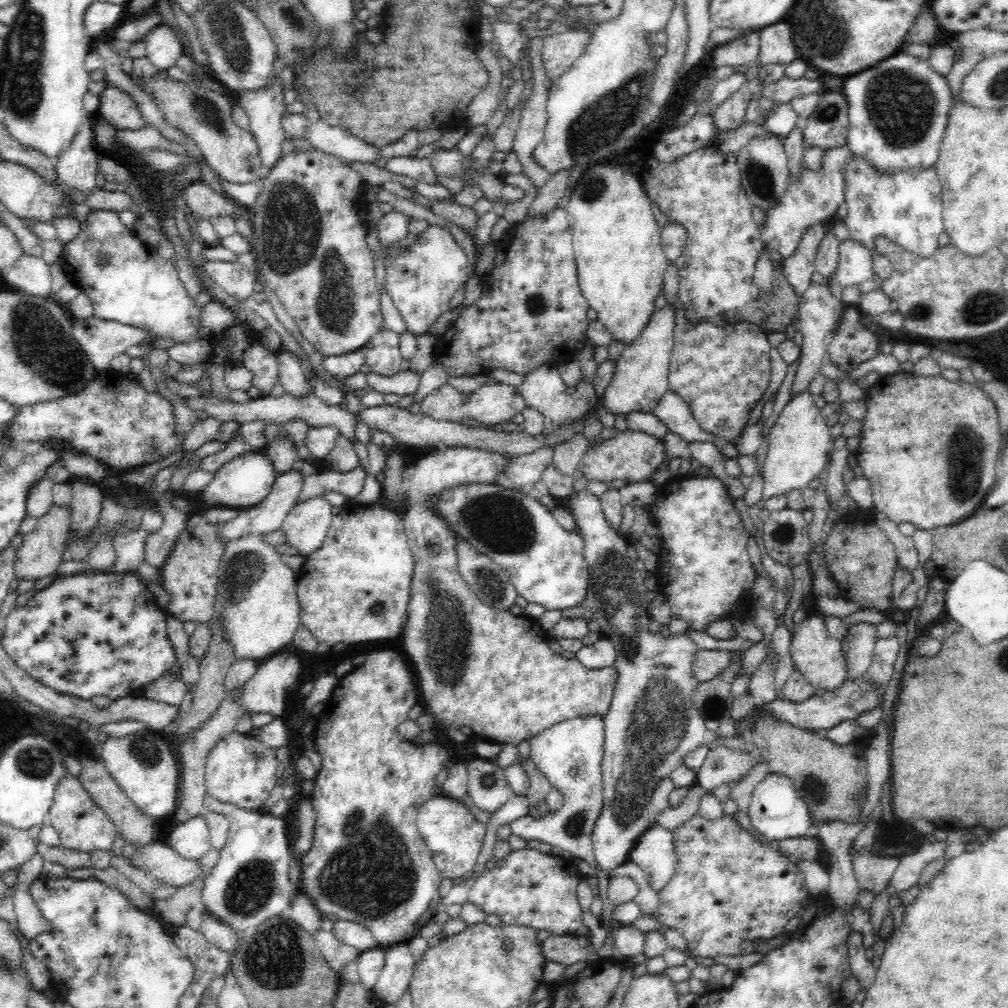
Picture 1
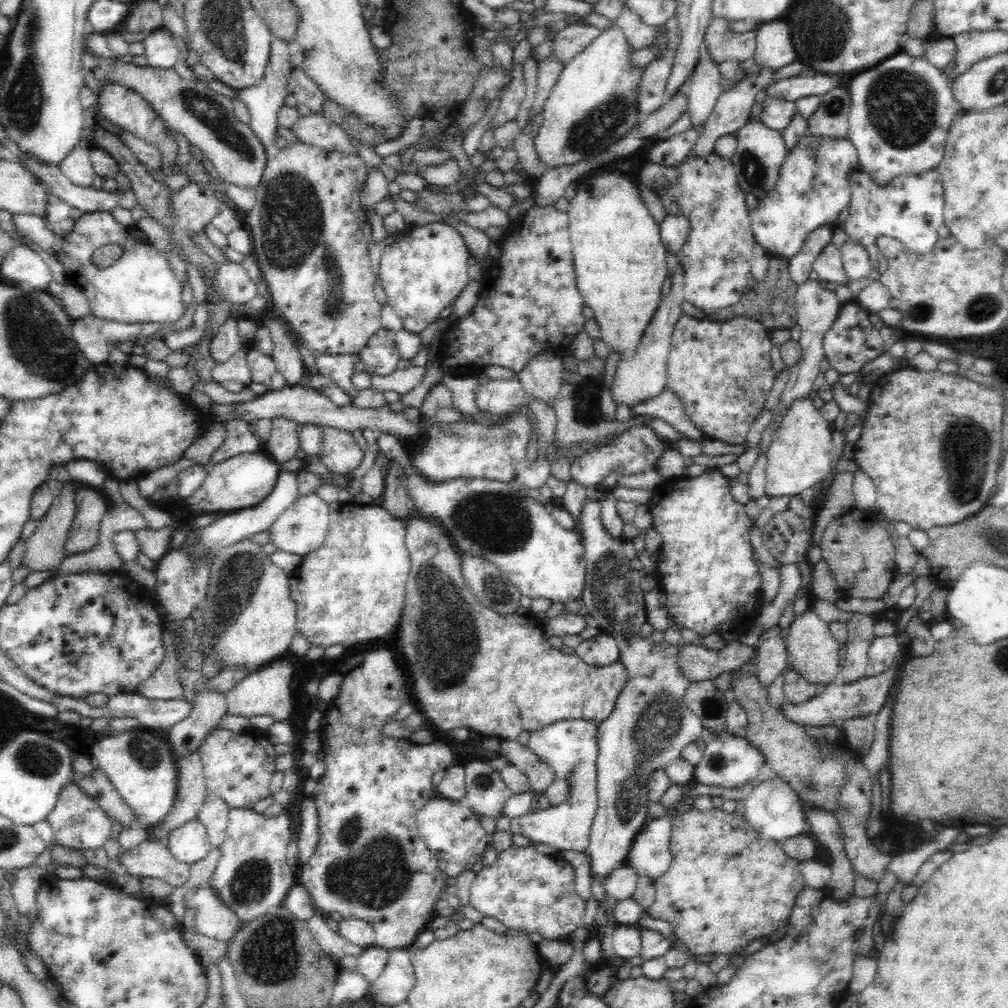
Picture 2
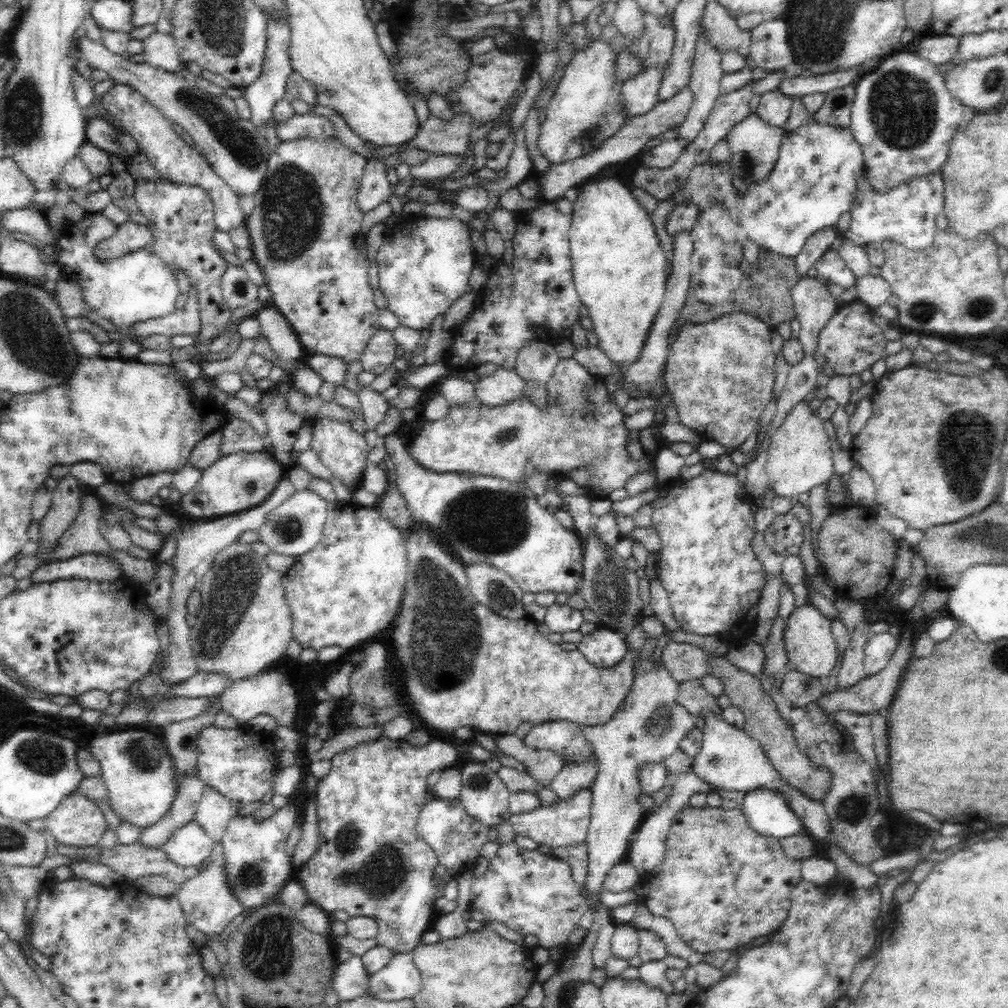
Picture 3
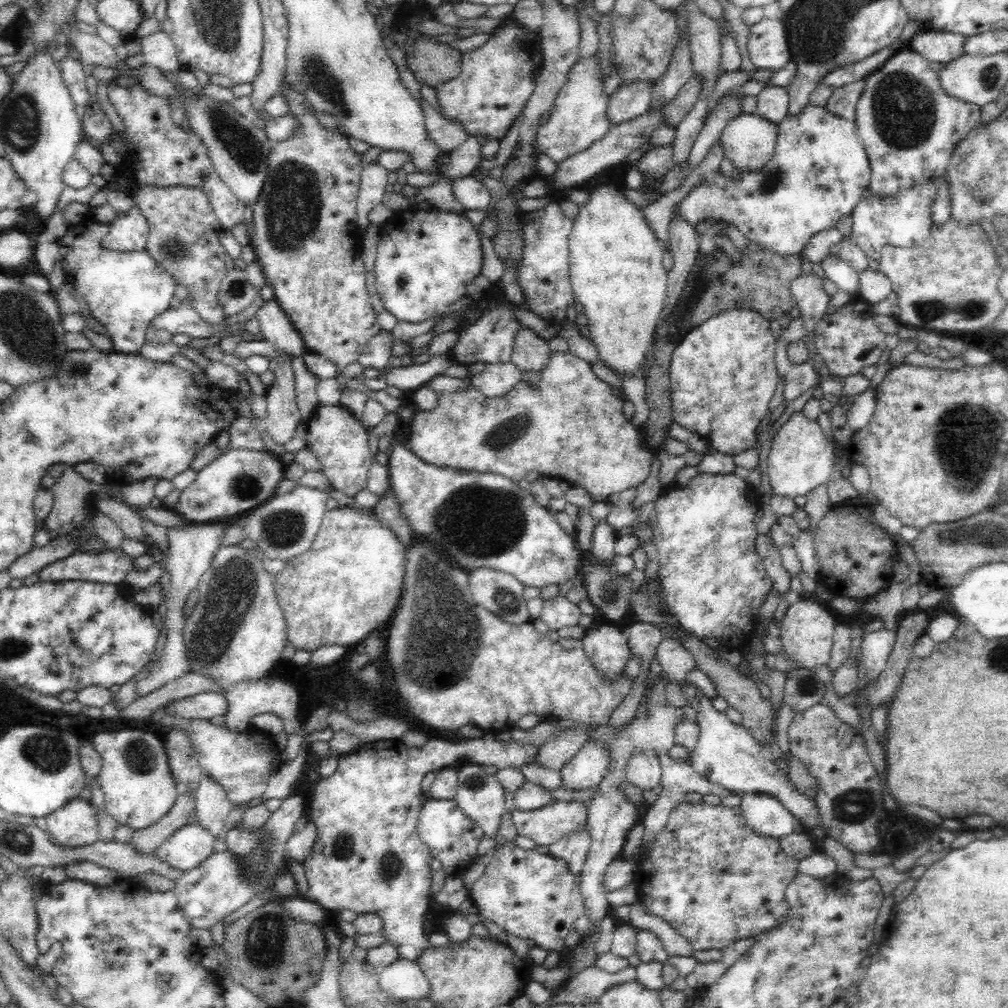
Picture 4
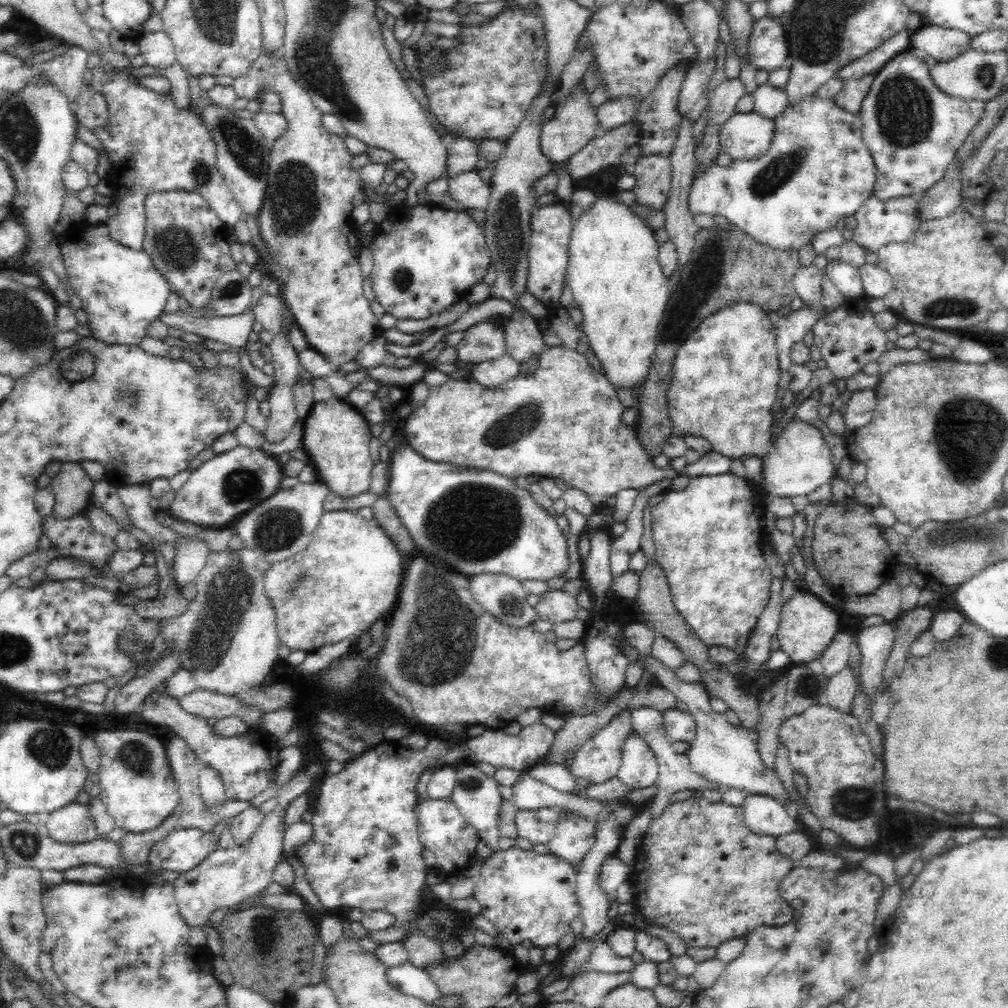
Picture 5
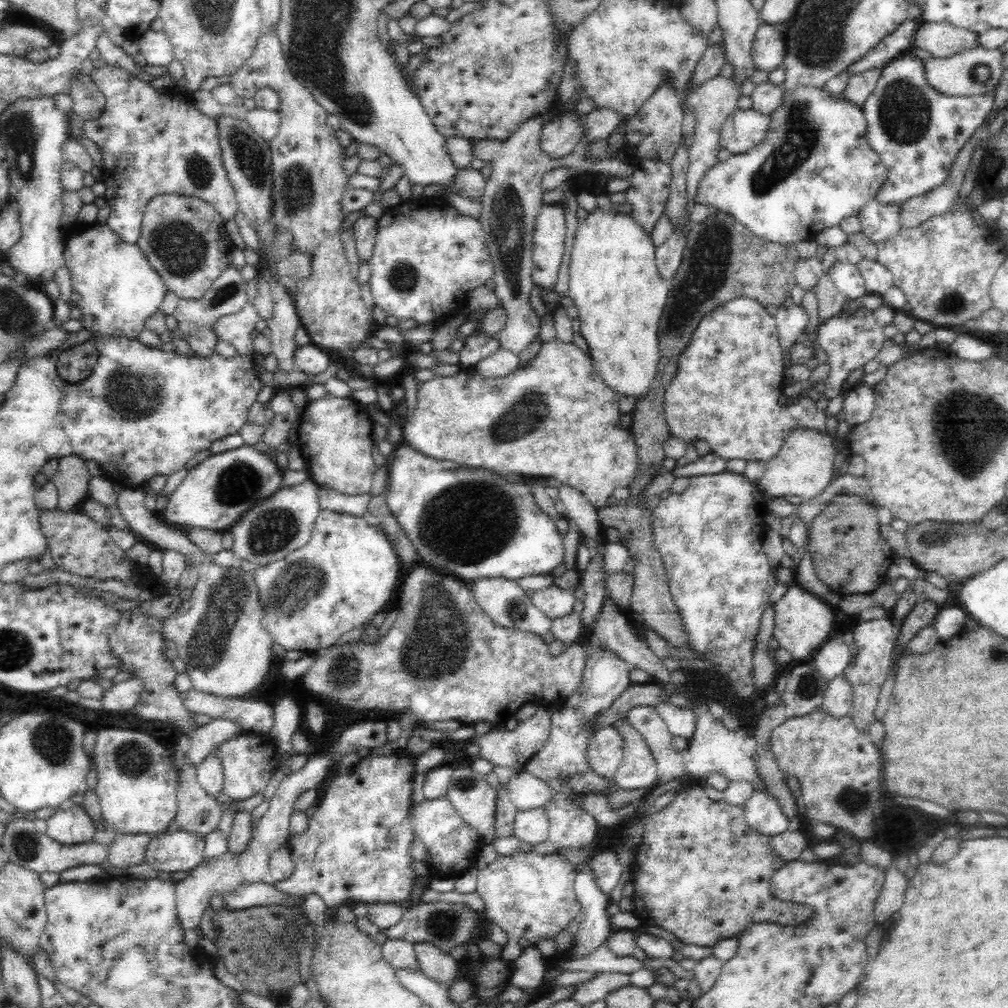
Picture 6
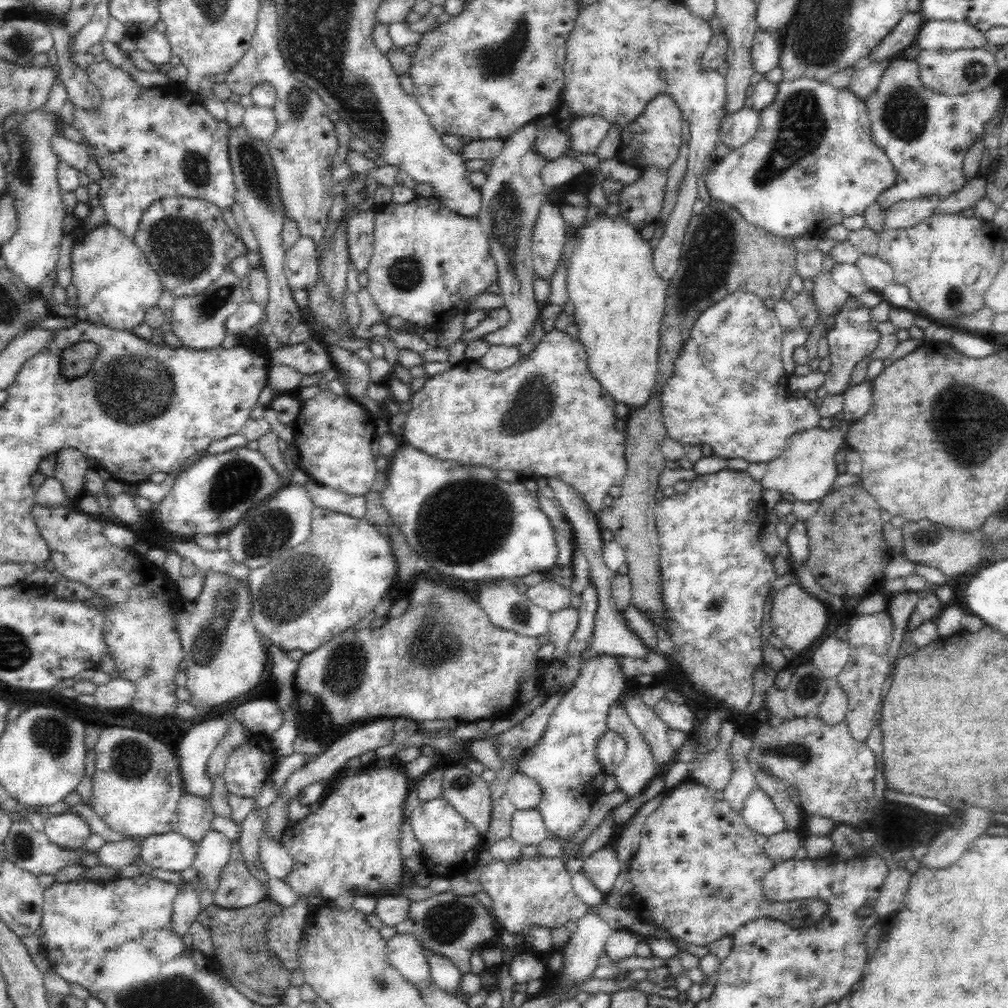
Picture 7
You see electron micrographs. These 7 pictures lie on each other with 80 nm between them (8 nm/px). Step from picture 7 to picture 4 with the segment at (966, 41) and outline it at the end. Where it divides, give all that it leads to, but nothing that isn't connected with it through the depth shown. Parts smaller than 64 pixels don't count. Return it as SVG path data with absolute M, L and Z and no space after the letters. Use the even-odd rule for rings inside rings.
M919 30L909 40L907 47L914 50L930 63L948 63L958 59L964 53L964 35L936 30Z

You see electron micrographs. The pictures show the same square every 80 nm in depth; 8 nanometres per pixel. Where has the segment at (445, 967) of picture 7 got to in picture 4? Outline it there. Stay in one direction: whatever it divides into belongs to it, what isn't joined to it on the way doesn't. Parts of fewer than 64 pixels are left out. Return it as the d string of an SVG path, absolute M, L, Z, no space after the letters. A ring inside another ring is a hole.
M487 731L482 738L468 738L463 742L453 743L446 742L440 738L430 739L426 742L424 748L416 750L416 748L405 748L399 740L385 740L376 741L370 744L362 744L359 748L355 748L350 753L342 754L338 756L338 767L337 770L328 777L321 777L316 784L314 792L312 792L312 802L310 802L310 810L307 815L310 820L314 821L318 836L310 854L304 858L301 862L303 869L306 873L306 878L309 884L307 895L304 898L310 901L316 901L326 912L339 912L344 908L356 912L356 914L374 913L382 918L381 932L384 933L385 942L396 947L400 959L408 959L417 962L417 958L423 950L429 949L430 943L428 942L428 935L424 932L424 920L426 920L426 912L430 908L430 882L432 880L432 868L430 866L430 849L425 842L419 837L417 831L417 822L419 812L422 804L427 798L427 794L422 791L422 778L428 774L428 772L437 772L444 767L449 767L450 764L456 762L459 758L468 756L470 760L477 765L491 765L497 766L497 768L512 767L519 772L519 768L523 764L530 764L535 761L535 754L537 753L538 747L533 744L522 744L521 742L503 742L503 740L496 740L495 732Z

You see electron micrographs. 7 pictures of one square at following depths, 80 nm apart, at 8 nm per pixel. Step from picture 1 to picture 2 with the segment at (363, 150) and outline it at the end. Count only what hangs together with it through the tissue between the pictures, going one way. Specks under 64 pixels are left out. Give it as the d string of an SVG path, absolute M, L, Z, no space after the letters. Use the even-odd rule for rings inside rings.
M322 115L301 116L296 124L289 128L296 135L299 142L324 150L335 150L340 154L357 154L356 148L340 125Z

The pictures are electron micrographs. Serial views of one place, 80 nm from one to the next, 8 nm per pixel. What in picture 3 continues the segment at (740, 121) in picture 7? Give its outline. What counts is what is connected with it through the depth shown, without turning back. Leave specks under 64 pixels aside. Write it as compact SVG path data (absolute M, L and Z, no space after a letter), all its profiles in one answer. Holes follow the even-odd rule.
M751 113L748 117L744 117L742 122L734 124L734 128L726 134L730 152L727 161L735 175L748 187L767 180L771 176L776 160L778 160L784 132L783 127L772 126L764 122L756 113Z

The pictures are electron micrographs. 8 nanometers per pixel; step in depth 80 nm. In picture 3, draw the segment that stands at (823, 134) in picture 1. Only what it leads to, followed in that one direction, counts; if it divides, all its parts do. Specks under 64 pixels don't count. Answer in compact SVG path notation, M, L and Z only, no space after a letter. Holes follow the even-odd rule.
M854 83L826 92L824 104L814 115L815 121L819 124L831 124L838 128L849 126L855 92Z

